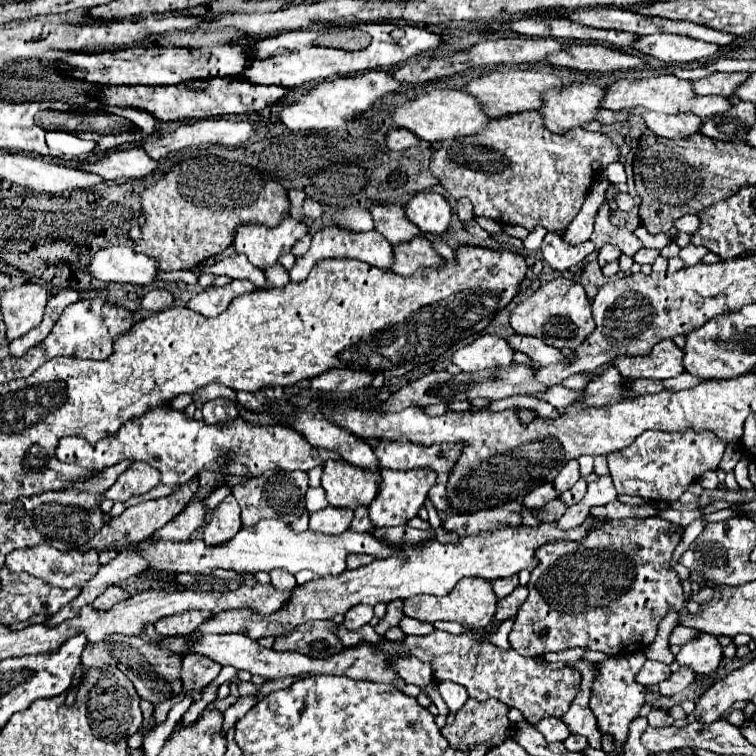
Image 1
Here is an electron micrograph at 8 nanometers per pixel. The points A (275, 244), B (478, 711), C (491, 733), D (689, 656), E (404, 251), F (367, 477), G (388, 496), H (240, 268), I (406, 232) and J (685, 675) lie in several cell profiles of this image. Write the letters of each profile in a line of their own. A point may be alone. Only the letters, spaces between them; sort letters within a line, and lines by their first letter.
A
B C
D
E
F
G
H
I
J

